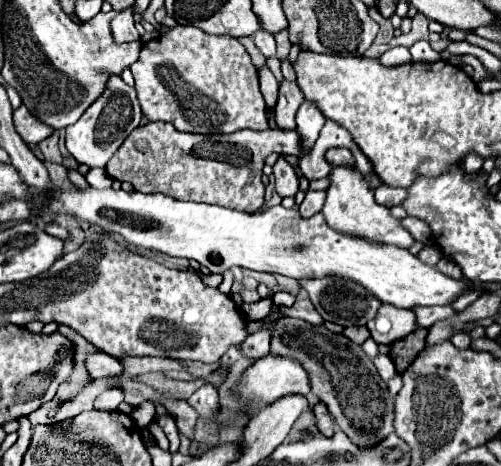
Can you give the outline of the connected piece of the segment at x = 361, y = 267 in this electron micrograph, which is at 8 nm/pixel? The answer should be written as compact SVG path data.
M89 186L89 190L83 192L53 190L49 206L35 208L31 202L29 206L33 214L53 210L59 214L73 212L81 220L87 220L107 232L121 234L127 242L139 248L197 260L201 266L207 266L217 274L233 266L283 274L295 280L305 276L337 274L369 288L369 292L377 294L379 300L407 310L415 306L449 306L471 288L471 280L449 278L441 274L437 266L421 262L409 250L379 246L369 240L345 236L329 228L321 214L305 220L299 216L297 208L287 210L281 204L263 208L257 214L245 214L213 204L181 202L163 194L141 194L113 188L95 190Z

